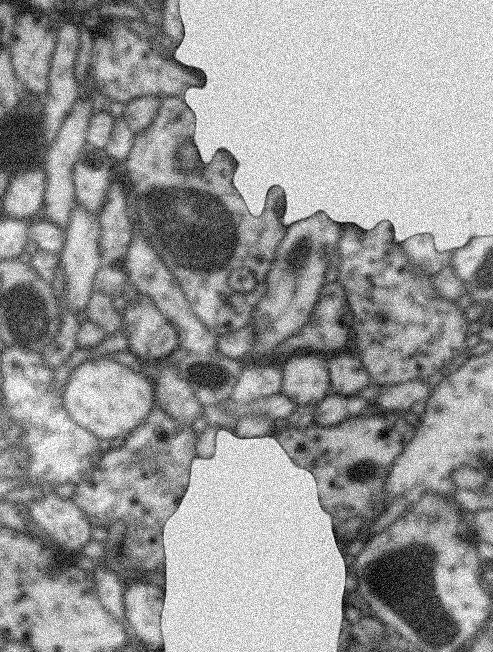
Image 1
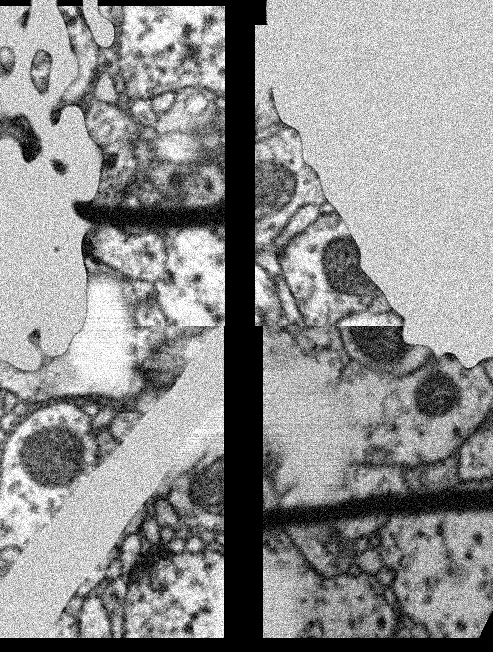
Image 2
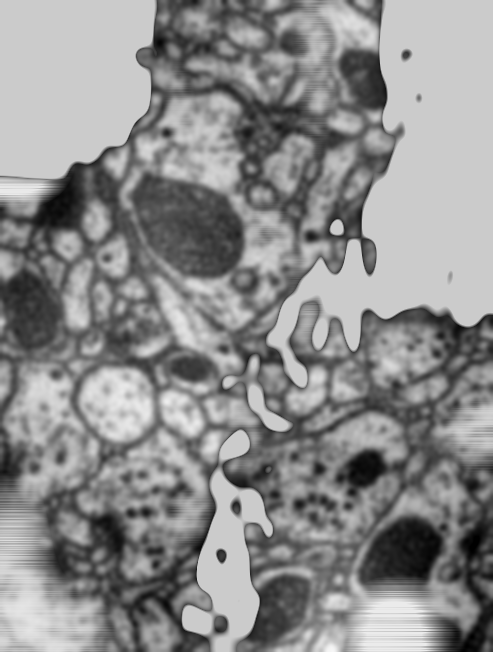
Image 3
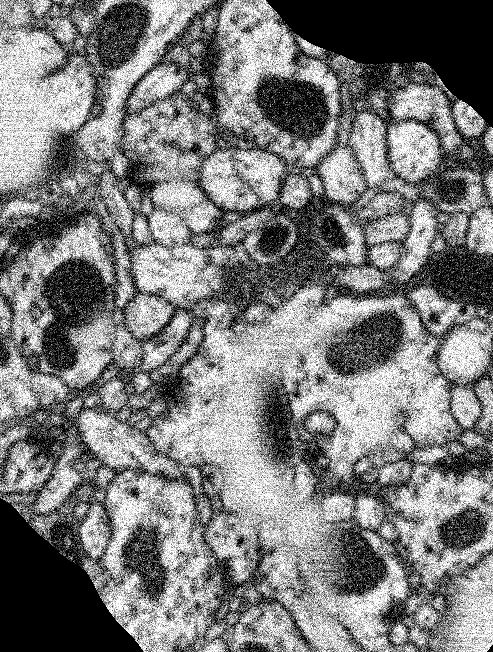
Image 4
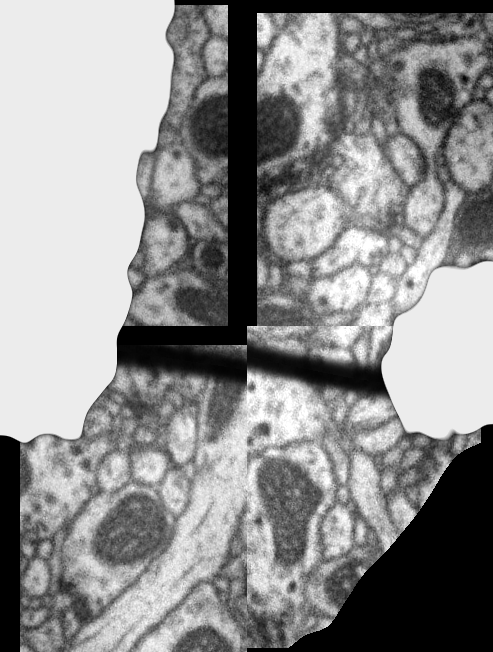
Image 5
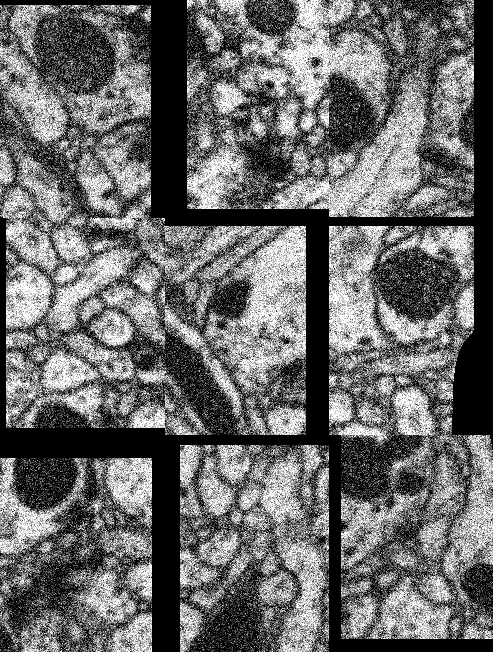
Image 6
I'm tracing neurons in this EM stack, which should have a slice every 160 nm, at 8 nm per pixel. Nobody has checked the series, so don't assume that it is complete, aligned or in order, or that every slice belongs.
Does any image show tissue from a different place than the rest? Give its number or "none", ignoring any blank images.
2

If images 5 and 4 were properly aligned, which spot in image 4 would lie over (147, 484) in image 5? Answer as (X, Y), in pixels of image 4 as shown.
(333, 513)

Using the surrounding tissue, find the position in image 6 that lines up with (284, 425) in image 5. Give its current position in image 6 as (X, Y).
(365, 315)

